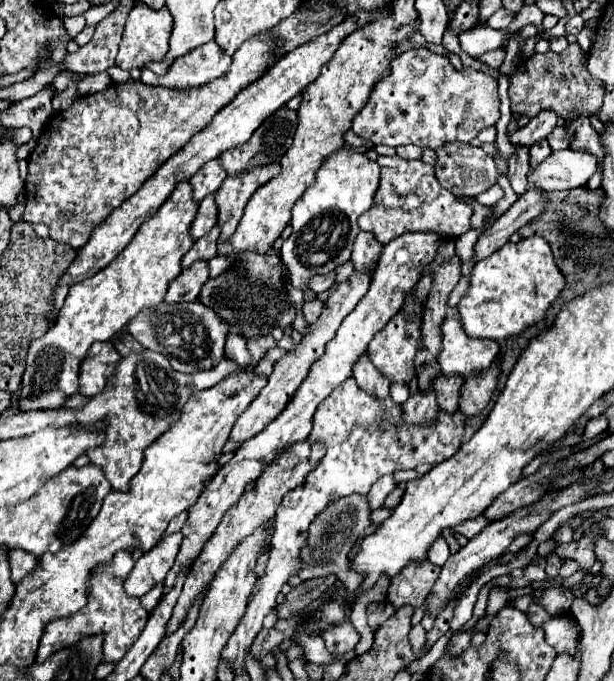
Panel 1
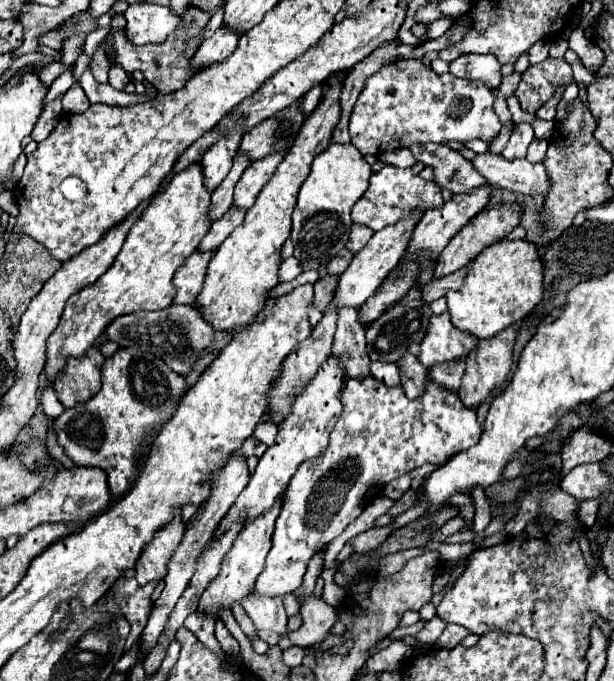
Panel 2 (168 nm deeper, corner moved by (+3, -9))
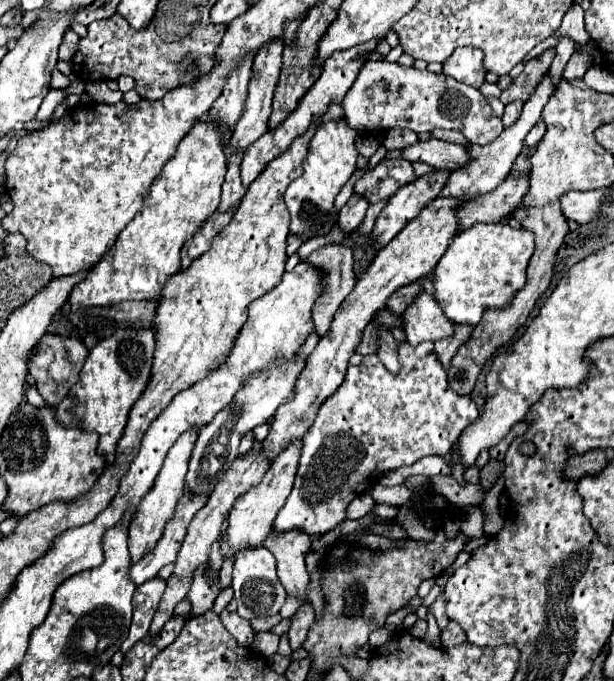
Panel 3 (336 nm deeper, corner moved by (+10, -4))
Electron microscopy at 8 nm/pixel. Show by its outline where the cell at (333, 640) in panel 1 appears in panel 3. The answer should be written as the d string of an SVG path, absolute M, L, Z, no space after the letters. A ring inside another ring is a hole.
M288 531L284 535L270 535L268 541L264 541L264 547L272 551L272 555L278 561L278 577L284 585L286 593L292 597L298 597L304 603L308 603L308 585L310 575L304 567L304 557L310 551L312 539L306 533Z

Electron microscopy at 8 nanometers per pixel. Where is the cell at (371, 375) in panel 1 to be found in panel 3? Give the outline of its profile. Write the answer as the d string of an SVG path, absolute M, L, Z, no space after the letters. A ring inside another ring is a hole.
M338 243L338 245L326 245L314 251L306 261L312 263L322 273L326 283L322 295L316 299L312 307L312 319L314 319L316 331L320 337L324 337L324 333L328 333L330 329L334 313L340 309L342 301L354 289L354 283L356 283L356 279L352 277L354 257L350 247Z

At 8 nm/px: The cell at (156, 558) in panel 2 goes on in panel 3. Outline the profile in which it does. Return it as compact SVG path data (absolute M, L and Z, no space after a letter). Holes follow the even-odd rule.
M190 429L190 431L186 431L184 435L178 437L178 441L168 451L164 467L154 481L154 487L142 499L138 513L136 513L136 517L130 525L130 535L128 535L128 551L130 551L132 563L138 563L144 555L148 555L156 547L160 537L164 535L164 525L172 519L172 513L178 505L178 499L184 495L184 475L188 471L188 459L190 459L194 443L196 443L196 429Z

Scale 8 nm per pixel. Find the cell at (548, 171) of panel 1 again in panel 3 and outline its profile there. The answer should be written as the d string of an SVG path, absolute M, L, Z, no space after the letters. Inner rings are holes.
M430 139L426 143L418 141L416 145L406 147L402 153L410 163L422 161L436 169L448 169L448 171L456 171L470 161L468 147L452 145L452 143L446 143L440 139Z

